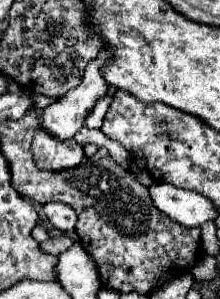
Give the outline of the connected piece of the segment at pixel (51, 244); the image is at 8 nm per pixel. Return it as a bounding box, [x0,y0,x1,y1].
[39,236,73,256]

